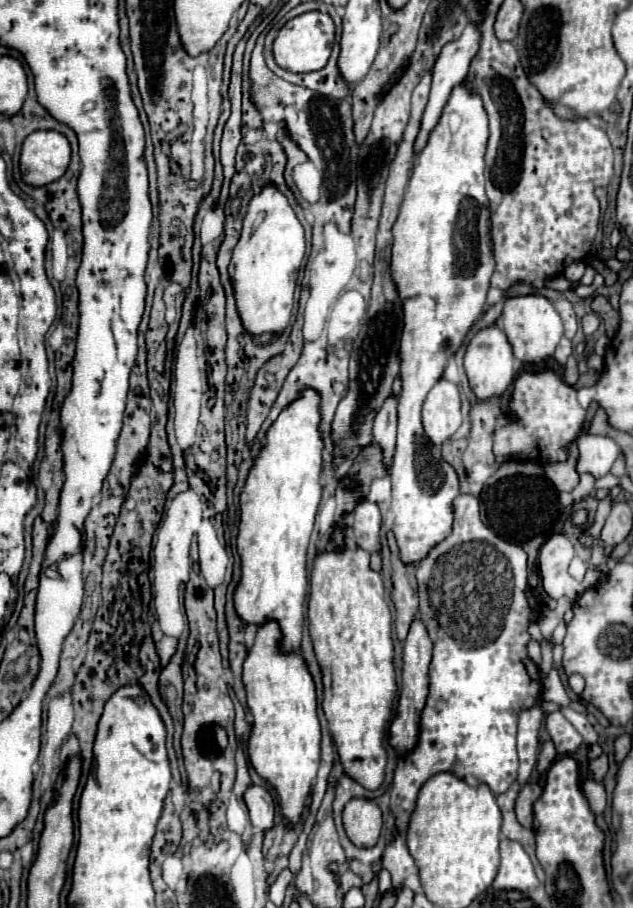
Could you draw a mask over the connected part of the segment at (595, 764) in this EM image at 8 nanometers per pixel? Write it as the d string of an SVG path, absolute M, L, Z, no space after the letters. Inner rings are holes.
M600 755L596 759L590 759L588 761L588 771L590 771L590 775L592 775L594 781L602 781L604 775L606 775L606 771L608 771L608 757Z

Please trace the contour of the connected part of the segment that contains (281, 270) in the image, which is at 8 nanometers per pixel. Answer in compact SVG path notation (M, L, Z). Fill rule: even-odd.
M264 187L262 193L256 195L248 205L242 235L234 247L228 269L234 285L236 309L248 335L280 335L288 327L292 295L296 289L304 249L304 229L286 197L276 187Z

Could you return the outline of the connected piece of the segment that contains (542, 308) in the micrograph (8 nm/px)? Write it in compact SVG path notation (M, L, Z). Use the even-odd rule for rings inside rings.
M526 295L526 297L512 297L504 301L504 313L502 313L502 329L512 345L514 357L524 365L542 363L548 357L554 355L554 349L558 341L564 335L560 315L556 313L552 301L540 295Z

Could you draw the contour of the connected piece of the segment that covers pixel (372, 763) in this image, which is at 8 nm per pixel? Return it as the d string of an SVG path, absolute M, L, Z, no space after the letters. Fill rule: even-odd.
M344 547L340 553L324 551L316 557L310 575L310 603L308 621L314 653L322 671L322 711L336 741L340 763L346 775L362 787L374 791L384 781L388 753L382 745L384 731L392 715L392 701L396 697L394 673L394 641L392 641L392 615L384 599L382 577L370 567L370 553L362 549Z

